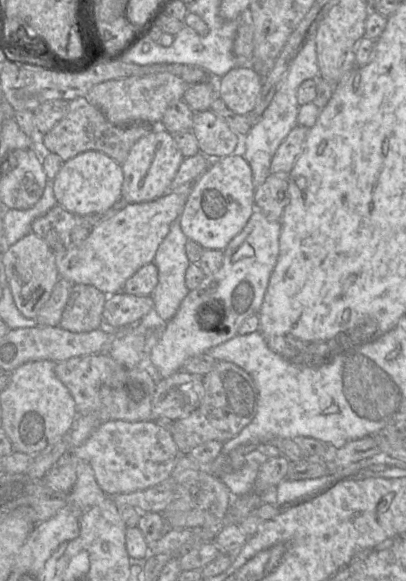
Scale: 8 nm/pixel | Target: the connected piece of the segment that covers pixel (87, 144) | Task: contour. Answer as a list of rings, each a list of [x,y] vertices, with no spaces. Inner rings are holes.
[[[77,97],[69,101],[67,114],[49,132],[39,137],[39,146],[45,152],[59,155],[63,161],[79,153],[94,150],[103,152],[117,163],[123,164],[135,142],[153,130],[156,130],[153,128],[153,123],[113,125],[86,97]]]

